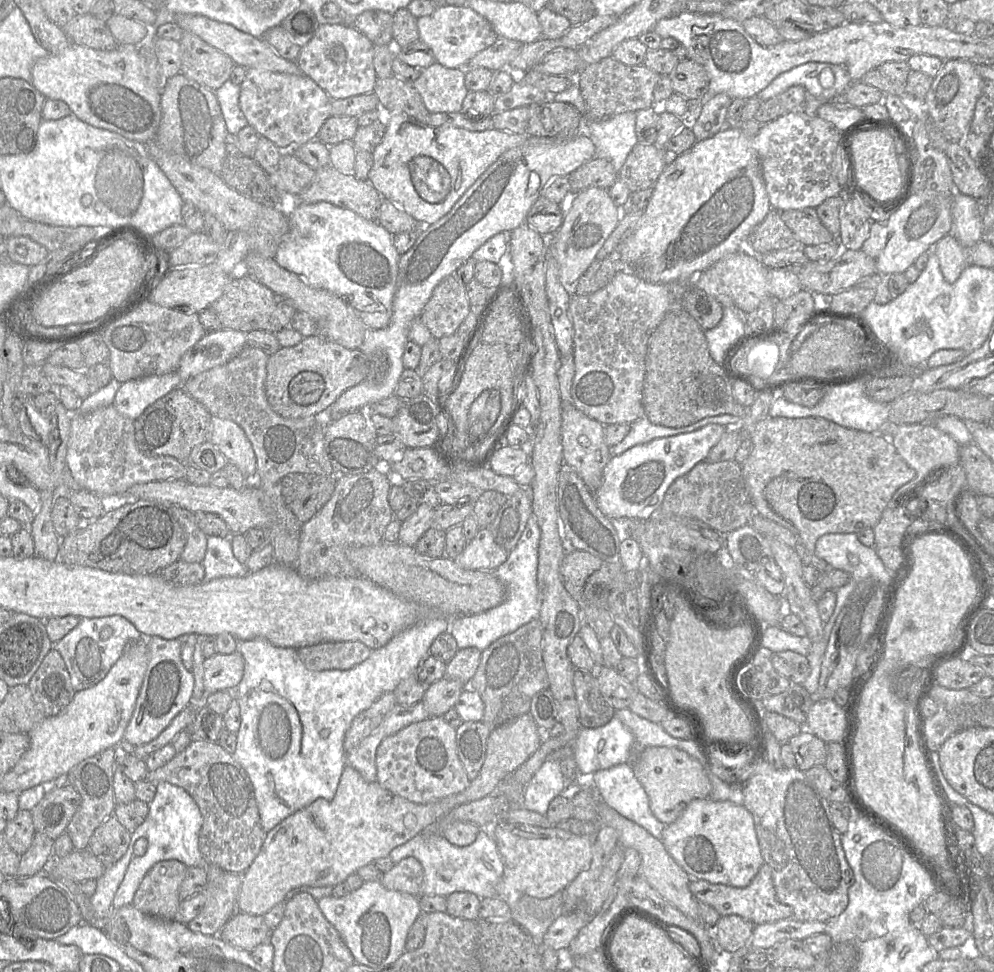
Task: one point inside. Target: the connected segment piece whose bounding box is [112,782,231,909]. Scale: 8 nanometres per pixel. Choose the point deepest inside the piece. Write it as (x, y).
(172, 827)

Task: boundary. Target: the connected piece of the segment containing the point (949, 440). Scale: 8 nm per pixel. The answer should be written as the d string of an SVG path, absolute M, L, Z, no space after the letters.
M888 420L883 424L887 436L904 461L915 470L916 476L908 483L901 486L893 494L888 505L895 505L903 500L908 501L908 495L914 491L927 476L944 467L960 463L960 444L947 433L938 429L933 423L894 424Z

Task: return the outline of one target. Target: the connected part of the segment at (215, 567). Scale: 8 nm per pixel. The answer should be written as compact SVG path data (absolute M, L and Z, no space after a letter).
M207 536L207 549L201 563L205 570L203 582L221 577L243 577L249 573L235 558L231 541L219 536Z

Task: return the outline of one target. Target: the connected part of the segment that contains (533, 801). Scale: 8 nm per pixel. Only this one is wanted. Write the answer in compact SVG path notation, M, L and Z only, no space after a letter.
M546 760L526 788L523 807L546 815L551 801L567 793L568 780L565 778L559 761Z

